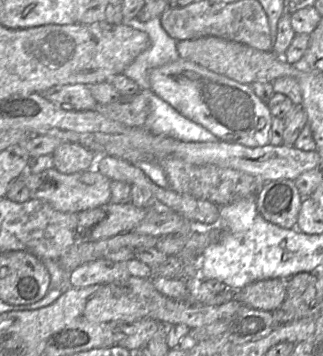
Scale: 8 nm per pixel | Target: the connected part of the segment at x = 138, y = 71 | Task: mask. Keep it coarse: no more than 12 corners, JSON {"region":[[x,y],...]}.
{"region":[[160,16],[138,26],[150,45],[121,74],[150,90],[150,70],[180,57]]}

